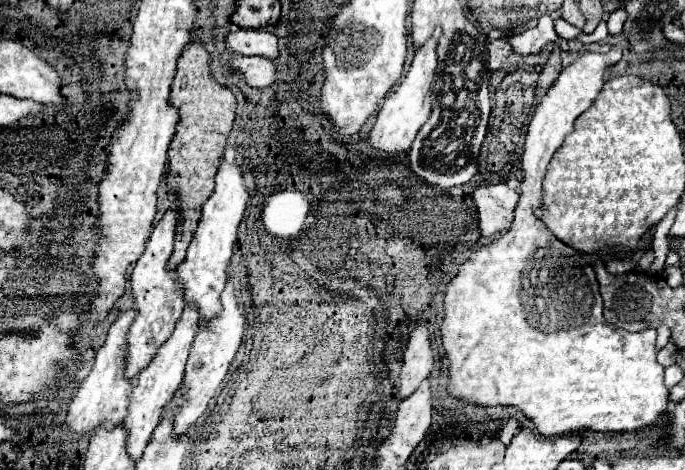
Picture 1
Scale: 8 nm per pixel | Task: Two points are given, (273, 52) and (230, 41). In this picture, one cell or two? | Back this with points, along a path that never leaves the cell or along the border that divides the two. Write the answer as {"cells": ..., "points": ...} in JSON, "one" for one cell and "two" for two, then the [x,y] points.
{"cells":"one","points":[[250,51]]}

